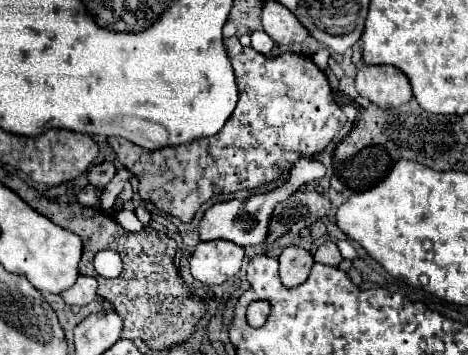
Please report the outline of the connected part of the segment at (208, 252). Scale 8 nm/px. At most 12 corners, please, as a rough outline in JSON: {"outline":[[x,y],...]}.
{"outline":[[227,240],[199,242],[195,280],[217,286],[243,264],[243,248]]}

